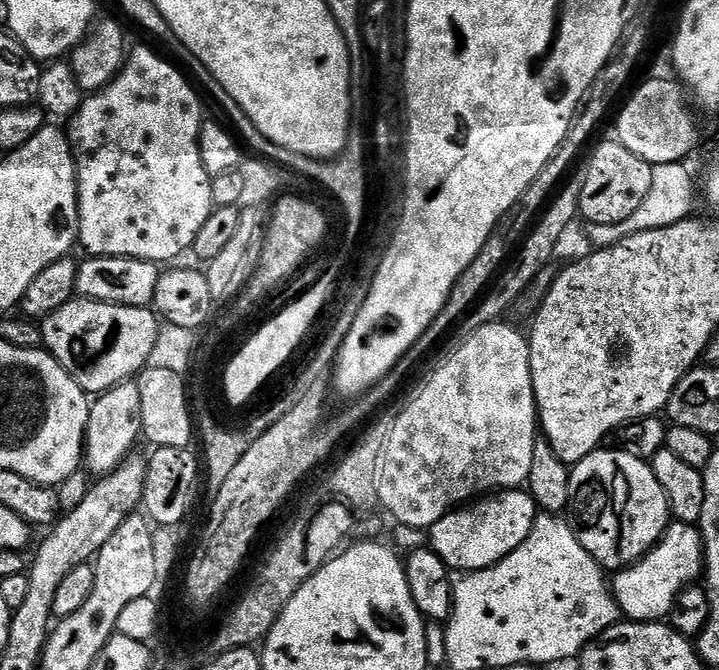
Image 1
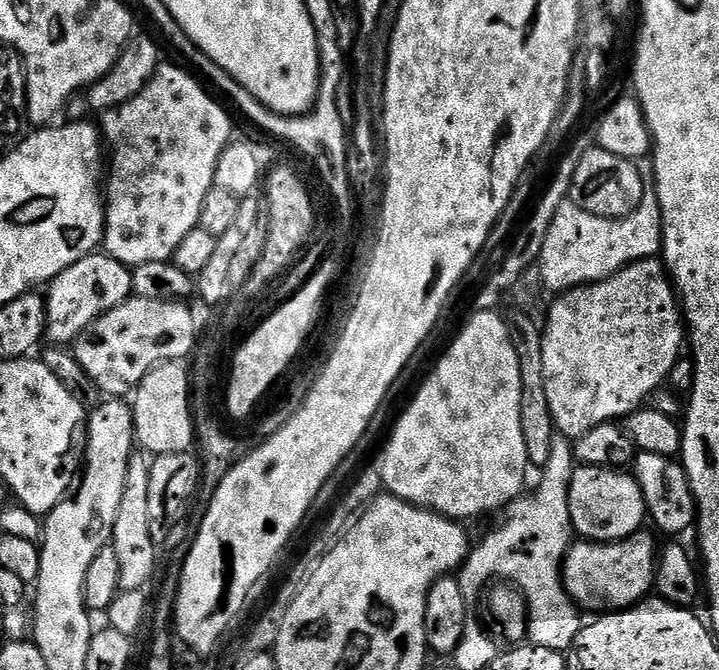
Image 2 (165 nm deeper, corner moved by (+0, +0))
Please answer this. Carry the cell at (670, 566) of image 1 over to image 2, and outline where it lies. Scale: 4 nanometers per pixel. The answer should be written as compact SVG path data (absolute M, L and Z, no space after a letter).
M648 530L615 542L576 542L564 558L564 588L581 609L596 612L592 614L623 610L641 603L653 591L657 563L658 543Z

